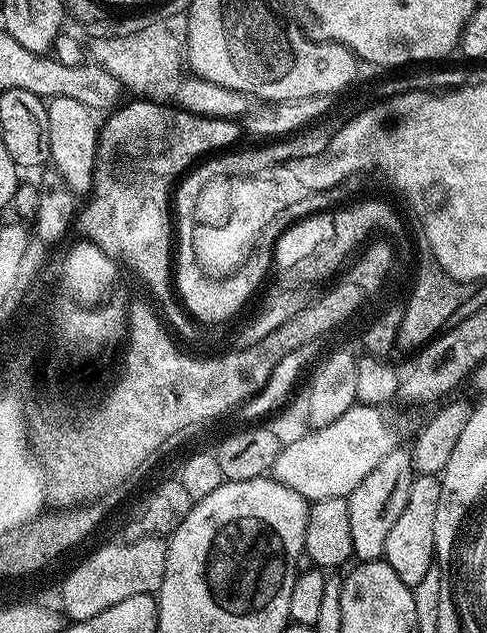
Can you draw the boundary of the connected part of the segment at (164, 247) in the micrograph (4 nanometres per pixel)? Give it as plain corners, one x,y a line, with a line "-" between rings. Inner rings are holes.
135,98
132,101
132,104
124,103
116,107
108,115
112,116
107,121
102,121
99,134
115,134
115,128
121,124
129,126
129,134
151,134
153,168
149,168
147,178
143,176
143,172
135,172
137,176
127,176
127,168
117,170
111,166
107,168
107,176
99,176
97,170
97,176
93,176
91,191
86,197
87,205
78,209
83,220
78,217
75,219
79,222
79,228
87,232
87,236
95,236
95,240
99,240
99,244
103,244
107,252
115,252
115,256
131,260
131,264
135,264
135,268
139,268
143,276
172,278
173,189
180,177
196,162
202,161
208,154
238,145
235,143
239,140
241,128
234,119
199,116
180,106
170,108
167,105
170,103
160,102
155,98
-
151,118
153,132
145,130
151,126

